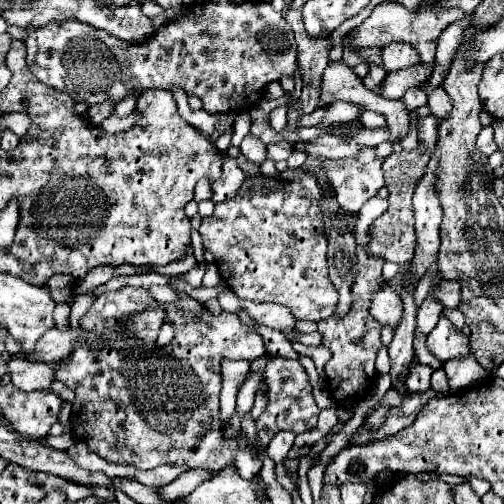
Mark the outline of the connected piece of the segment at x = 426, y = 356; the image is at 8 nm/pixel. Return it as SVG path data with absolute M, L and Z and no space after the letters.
M415 336L413 348L419 363L426 364L433 370L443 368L444 363L428 351L426 347L426 336Z

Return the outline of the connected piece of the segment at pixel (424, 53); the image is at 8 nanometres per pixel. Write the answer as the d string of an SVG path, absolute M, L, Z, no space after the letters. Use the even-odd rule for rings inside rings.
M382 2L378 4L372 14L352 32L348 32L344 36L344 44L348 44L350 48L382 48L392 40L402 40L402 42L410 42L418 52L420 52L420 60L424 64L432 64L434 62L434 52L436 46L432 46L432 42L438 40L440 32L456 22L464 18L464 12L460 8L420 8L420 10L408 10L398 2Z

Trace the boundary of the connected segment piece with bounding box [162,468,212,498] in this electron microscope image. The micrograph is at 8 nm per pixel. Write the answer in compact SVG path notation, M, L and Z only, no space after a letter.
M196 468L196 470L188 470L184 474L180 474L174 482L170 482L168 486L162 488L164 496L168 498L178 498L178 496L188 496L198 484L210 480L210 470L202 470L202 468Z

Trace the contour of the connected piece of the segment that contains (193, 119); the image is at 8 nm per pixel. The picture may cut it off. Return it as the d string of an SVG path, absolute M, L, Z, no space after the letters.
M176 88L174 90L174 98L178 102L178 112L182 118L186 118L196 130L200 130L206 138L212 136L214 132L218 134L226 134L232 126L234 126L234 114L206 114L204 110L198 110L198 112L192 112L188 108L188 100L186 100L186 94L182 88Z

